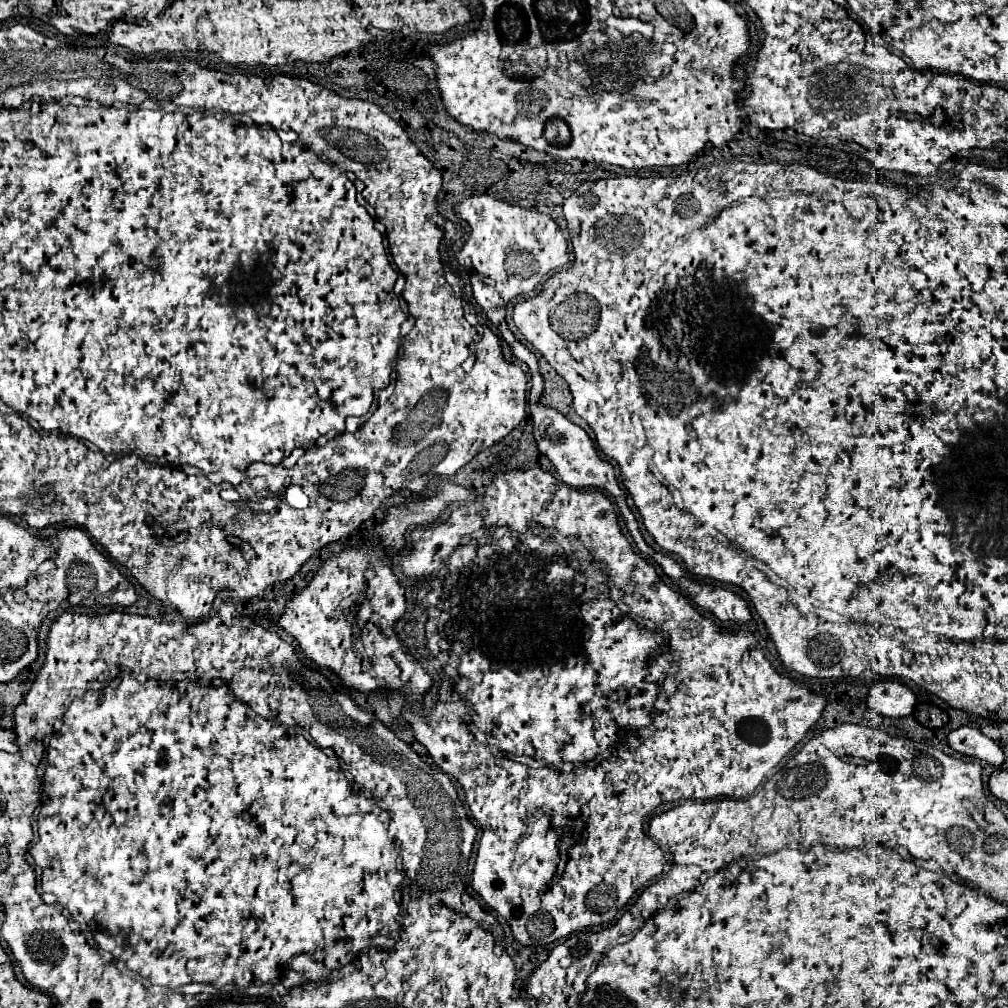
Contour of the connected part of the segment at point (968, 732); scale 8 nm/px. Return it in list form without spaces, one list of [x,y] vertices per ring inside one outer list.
[[[960,726],[958,730],[952,730],[948,734],[948,744],[950,744],[952,750],[956,750],[960,754],[966,754],[966,756],[986,760],[994,768],[1000,768],[1004,764],[1002,748],[976,728]]]

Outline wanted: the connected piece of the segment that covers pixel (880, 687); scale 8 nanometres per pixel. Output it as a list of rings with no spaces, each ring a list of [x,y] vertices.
[[[878,682],[870,690],[868,704],[888,718],[904,718],[914,712],[916,694],[900,682]]]

